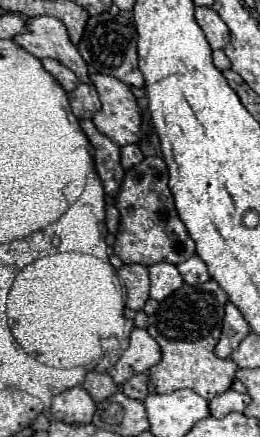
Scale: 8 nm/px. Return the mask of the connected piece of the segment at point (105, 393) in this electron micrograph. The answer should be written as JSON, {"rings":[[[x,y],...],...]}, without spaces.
{"rings":[[[88,372],[82,386],[88,390],[88,394],[90,394],[96,402],[106,400],[106,398],[112,396],[114,392],[118,392],[118,386],[112,382],[110,374],[106,374],[106,372],[102,372],[102,374],[100,374],[100,372]]]}

